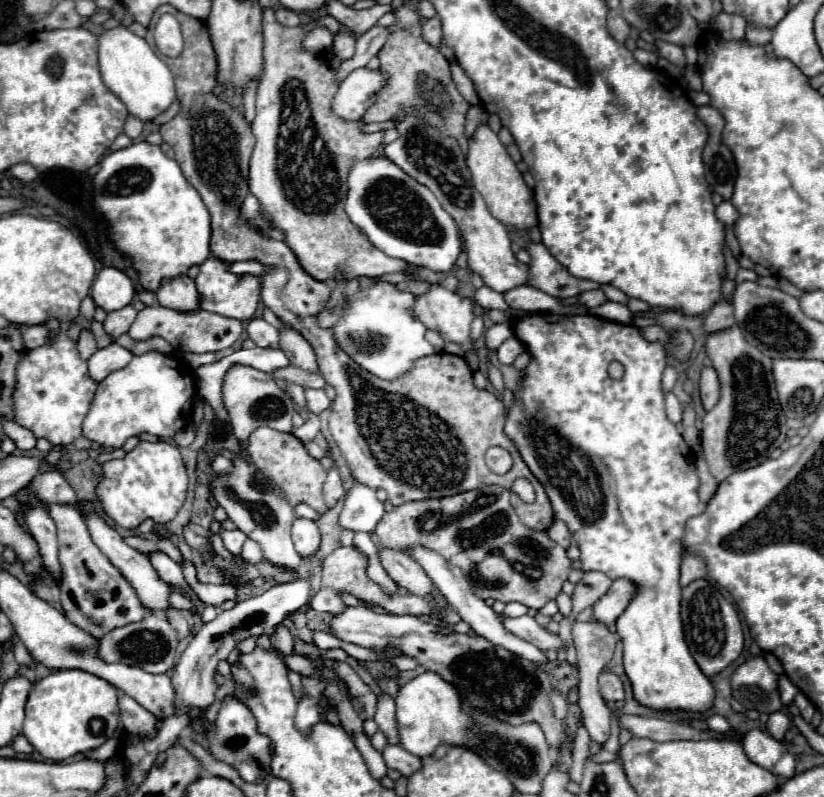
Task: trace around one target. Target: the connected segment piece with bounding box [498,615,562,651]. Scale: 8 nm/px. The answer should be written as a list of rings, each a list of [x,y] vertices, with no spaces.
[[[498,615],[498,617],[500,617],[500,621],[502,621],[502,625],[504,625],[504,629],[508,633],[512,633],[512,635],[524,639],[524,641],[530,641],[532,645],[536,645],[542,651],[548,651],[548,649],[556,649],[558,651],[562,647],[560,637],[548,633],[530,615],[522,615],[522,617],[516,617],[516,619],[504,617],[504,615]]]

